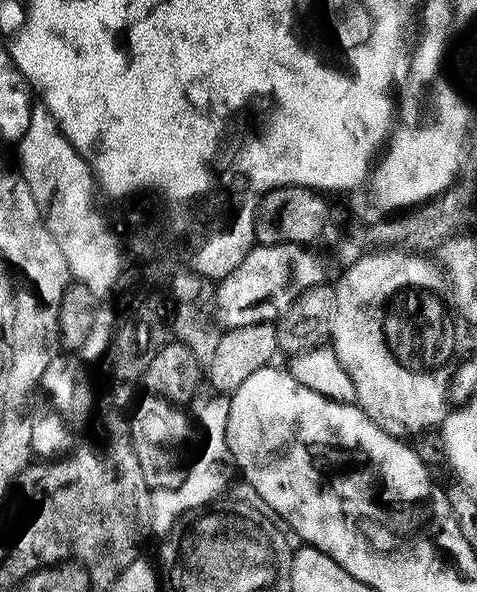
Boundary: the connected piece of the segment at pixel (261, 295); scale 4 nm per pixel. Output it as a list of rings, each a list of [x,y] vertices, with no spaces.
[[[299,243],[260,244],[251,250],[245,261],[218,284],[217,297],[213,299],[217,324],[229,331],[249,325],[276,324],[305,292],[326,284],[329,279],[326,263],[302,247]]]

